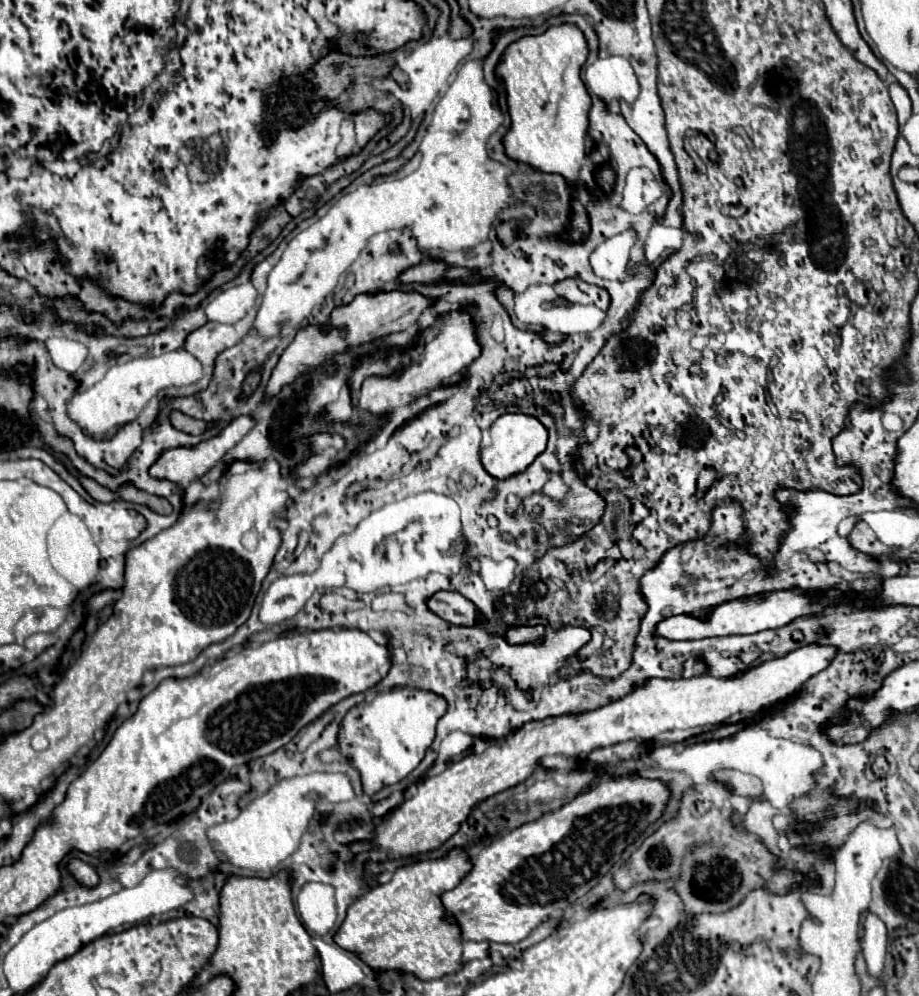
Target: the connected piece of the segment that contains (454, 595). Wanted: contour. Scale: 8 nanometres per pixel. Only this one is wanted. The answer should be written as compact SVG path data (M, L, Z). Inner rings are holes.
M435 592L427 600L427 608L455 626L477 626L485 622L479 608L459 592Z

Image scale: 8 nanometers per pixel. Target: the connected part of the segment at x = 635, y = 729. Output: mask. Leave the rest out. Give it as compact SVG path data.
M807 644L781 658L767 660L729 678L715 678L711 674L693 676L687 680L651 678L643 686L635 686L631 694L597 710L527 722L501 742L493 742L483 754L469 754L459 762L453 762L439 776L423 780L419 784L419 792L391 810L375 828L375 844L379 850L389 850L391 858L435 850L459 830L479 802L525 782L541 766L541 758L545 756L561 754L581 760L597 748L615 746L627 740L651 742L659 732L723 724L737 712L757 714L765 706L793 696L809 678L825 670L833 662L835 654L835 646Z

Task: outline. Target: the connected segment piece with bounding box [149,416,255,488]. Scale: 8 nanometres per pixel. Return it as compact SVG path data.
M237 416L233 418L217 436L203 440L195 446L177 446L177 448L165 448L159 458L151 464L149 468L149 476L157 478L157 480L171 480L173 484L177 484L179 488L187 488L189 484L201 480L209 470L213 470L217 464L221 464L223 456L237 444L243 440L243 436L255 426L255 418L253 416Z

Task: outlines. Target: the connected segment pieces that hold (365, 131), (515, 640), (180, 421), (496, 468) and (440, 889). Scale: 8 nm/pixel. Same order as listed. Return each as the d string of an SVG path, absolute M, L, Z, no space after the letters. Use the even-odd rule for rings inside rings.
M367 110L365 114L359 114L359 116L353 116L355 120L355 130L359 134L357 138L357 148L363 148L367 144L367 140L383 126L383 116L377 114L375 110Z
M507 626L503 634L507 644L543 644L545 626Z
M173 410L173 412L169 414L169 420L171 420L171 424L173 424L177 430L189 432L189 434L201 434L201 432L207 428L205 422L195 420L195 418L191 418L191 416L185 416L185 414L179 412L179 410Z
M503 414L491 426L491 444L481 450L481 464L487 474L497 480L507 480L519 472L525 472L529 464L545 452L549 440L549 430L535 418L527 414Z
M469 846L451 848L435 860L417 860L399 866L387 884L381 884L355 900L335 934L335 942L357 952L373 970L401 970L421 980L455 974L463 966L461 928L441 904L441 894L453 890L473 868Z

